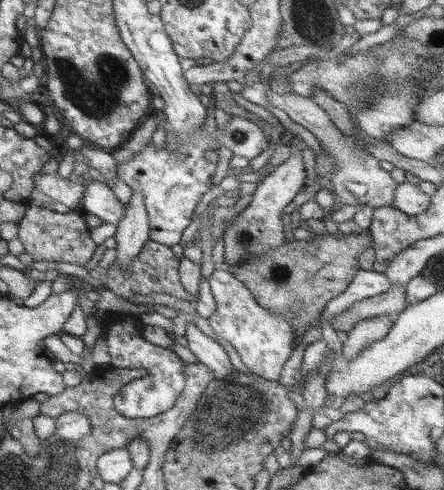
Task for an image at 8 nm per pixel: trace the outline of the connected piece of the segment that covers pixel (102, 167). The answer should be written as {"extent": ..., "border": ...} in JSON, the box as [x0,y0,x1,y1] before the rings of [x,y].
{"extent":[79,145,133,209],"border":[[[89,145],[81,147],[79,153],[87,159],[87,165],[91,167],[89,173],[97,173],[99,171],[101,177],[103,177],[103,185],[113,193],[117,203],[127,209],[133,193],[131,193],[129,187],[125,187],[117,179],[117,159],[113,155],[109,155],[109,153],[99,151],[99,149],[89,149]]]}

